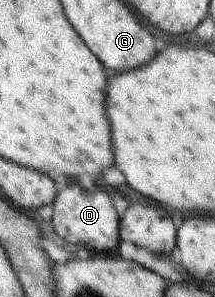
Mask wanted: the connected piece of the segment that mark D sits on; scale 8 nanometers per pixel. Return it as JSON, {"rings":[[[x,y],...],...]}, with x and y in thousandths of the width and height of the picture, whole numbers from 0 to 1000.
{"rings":[[[349,606],[265,653],[242,687],[242,754],[256,781],[321,822],[349,822],[419,845],[516,848],[540,842],[558,811],[553,727],[498,646],[451,633],[433,653],[395,643]]]}

